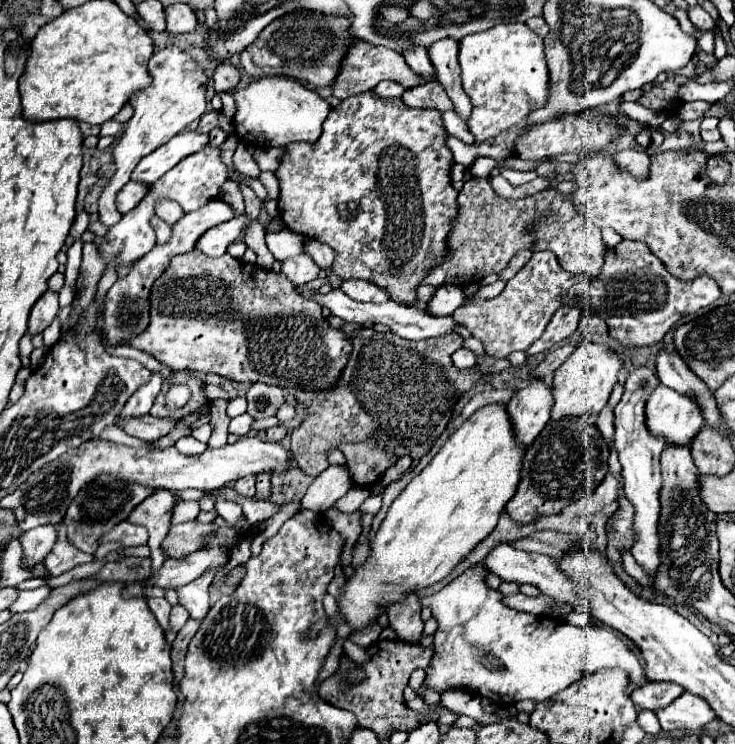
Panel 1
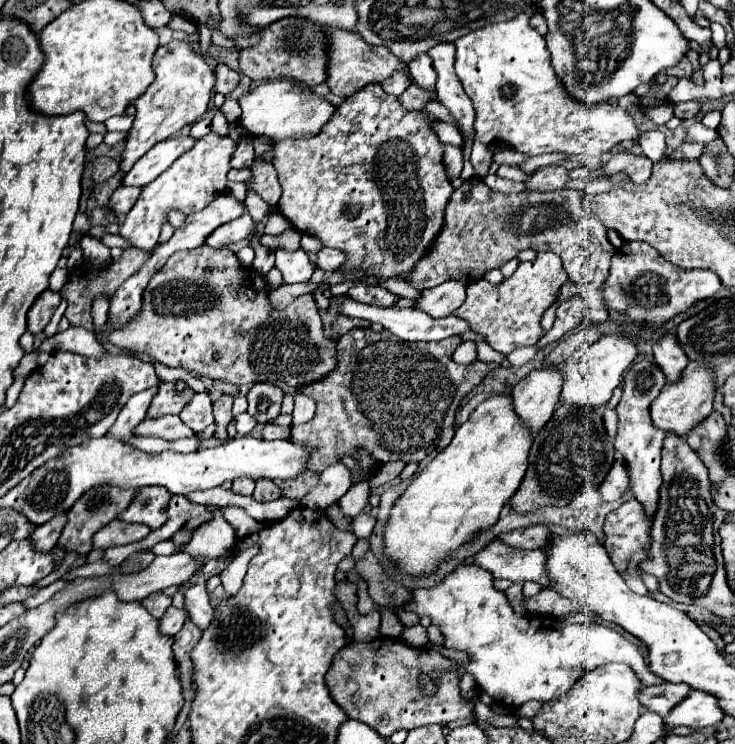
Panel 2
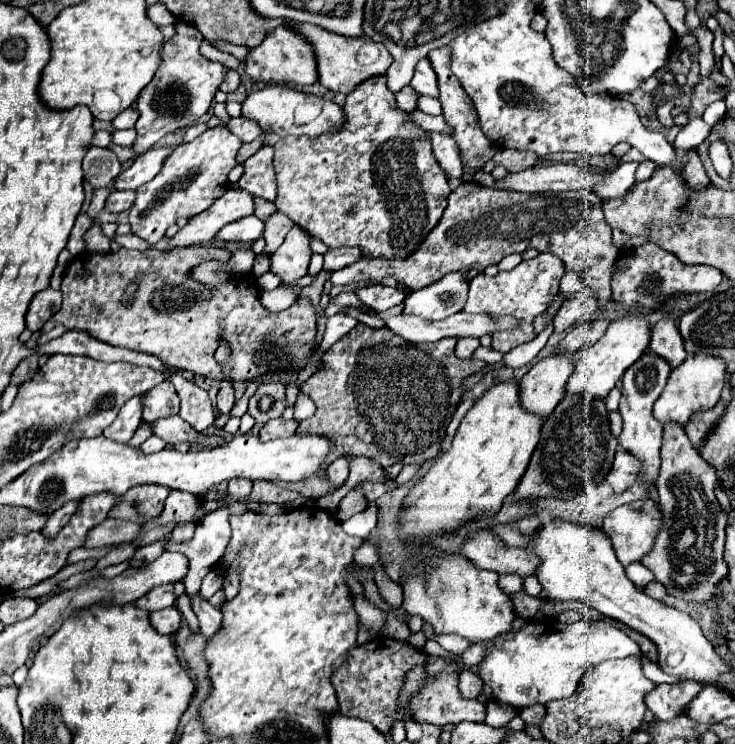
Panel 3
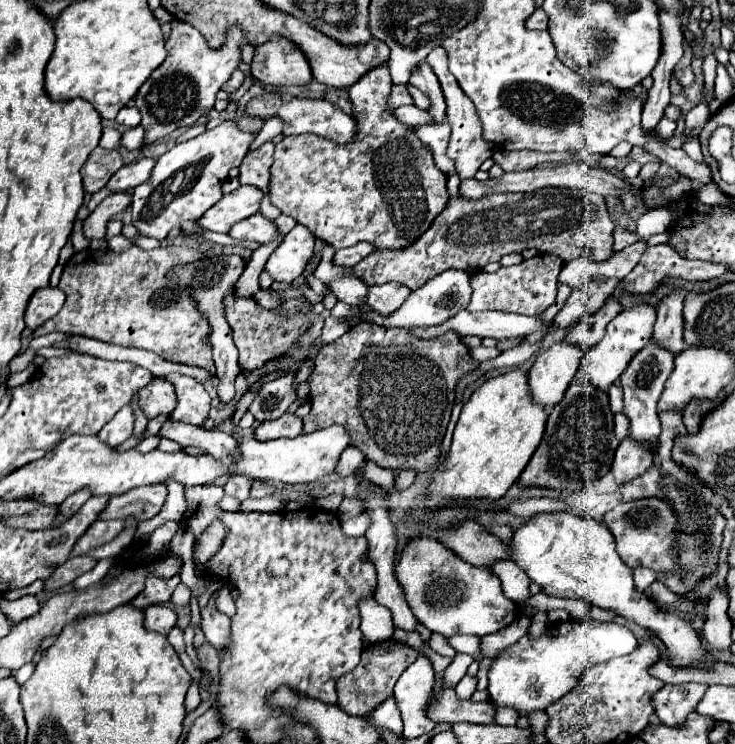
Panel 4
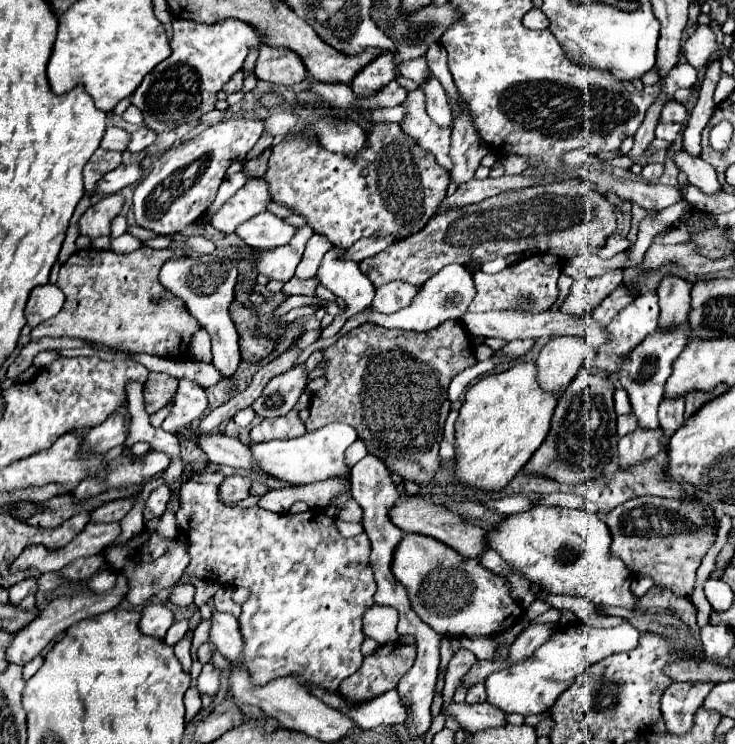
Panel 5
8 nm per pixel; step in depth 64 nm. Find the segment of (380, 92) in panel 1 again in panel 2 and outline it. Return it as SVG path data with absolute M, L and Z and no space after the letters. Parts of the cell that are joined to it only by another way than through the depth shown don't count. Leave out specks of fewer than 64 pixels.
M394 74L392 78L388 78L388 80L382 82L382 90L384 90L386 94L400 96L400 94L410 86L410 84L412 84L410 78L402 78L402 74Z

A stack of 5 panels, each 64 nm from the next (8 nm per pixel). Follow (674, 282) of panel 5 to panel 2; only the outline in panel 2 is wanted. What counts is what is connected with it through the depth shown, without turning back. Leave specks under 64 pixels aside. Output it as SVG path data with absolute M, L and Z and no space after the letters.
M664 334L654 344L654 362L666 374L666 382L672 384L682 378L688 358L686 358L686 354L682 354L682 348L678 346L676 338L672 334Z

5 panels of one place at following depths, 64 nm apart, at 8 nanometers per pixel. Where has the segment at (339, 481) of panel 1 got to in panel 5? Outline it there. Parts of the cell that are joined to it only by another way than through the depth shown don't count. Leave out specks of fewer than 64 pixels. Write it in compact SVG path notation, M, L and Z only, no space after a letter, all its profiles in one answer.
M356 440L356 442L346 450L346 454L344 454L344 456L346 456L346 460L344 460L344 462L346 462L346 466L348 466L348 468L352 468L356 462L360 462L360 460L366 456L366 446L362 446L362 442L358 442L358 440Z

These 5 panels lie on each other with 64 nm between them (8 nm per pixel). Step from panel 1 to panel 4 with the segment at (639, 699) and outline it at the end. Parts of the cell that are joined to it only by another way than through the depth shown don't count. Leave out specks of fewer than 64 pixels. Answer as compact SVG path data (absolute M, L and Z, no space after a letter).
M664 684L654 696L652 706L656 716L666 726L678 726L678 722L686 720L686 714L694 712L698 698L706 692L706 684Z

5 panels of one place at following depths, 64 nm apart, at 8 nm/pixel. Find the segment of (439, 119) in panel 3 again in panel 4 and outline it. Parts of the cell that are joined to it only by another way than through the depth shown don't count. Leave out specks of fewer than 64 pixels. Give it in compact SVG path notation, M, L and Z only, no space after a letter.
M400 106L398 110L396 110L396 118L402 122L402 124L408 124L408 126L424 126L424 124L436 124L436 120L428 114L428 112L424 112L424 110L420 110L420 108L416 108L416 106Z

